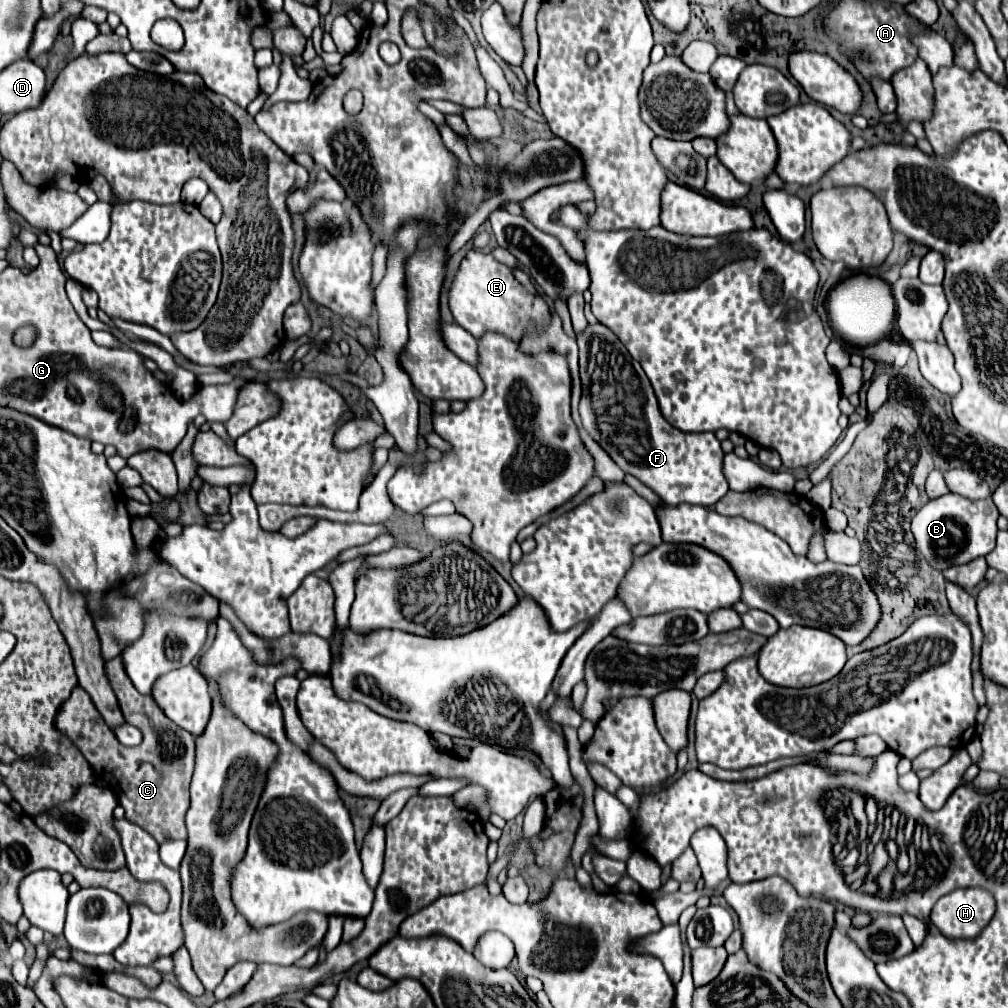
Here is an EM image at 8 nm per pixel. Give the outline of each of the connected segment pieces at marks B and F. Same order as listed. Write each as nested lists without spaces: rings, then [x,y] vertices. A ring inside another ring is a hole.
[[[948,493],[944,497],[928,501],[912,519],[912,533],[916,539],[916,549],[924,559],[936,569],[948,569],[952,565],[968,563],[980,555],[988,555],[996,545],[996,521],[1000,513],[990,497],[968,499],[958,493]]]
[[[594,323],[580,331],[576,335],[578,347],[580,347],[580,369],[582,369],[582,401],[580,401],[580,415],[582,423],[588,429],[588,433],[612,455],[612,459],[618,463],[618,467],[624,473],[634,475],[640,479],[646,487],[650,487],[666,505],[680,505],[680,503],[690,503],[690,505],[714,505],[718,499],[722,499],[728,493],[728,479],[722,471],[722,459],[724,451],[720,447],[720,441],[716,439],[714,433],[684,433],[676,427],[672,427],[660,413],[658,401],[654,397],[652,385],[648,379],[634,379],[632,383],[624,379],[624,369],[642,369],[638,361],[632,359],[628,349],[620,343],[612,331],[602,325]]]

